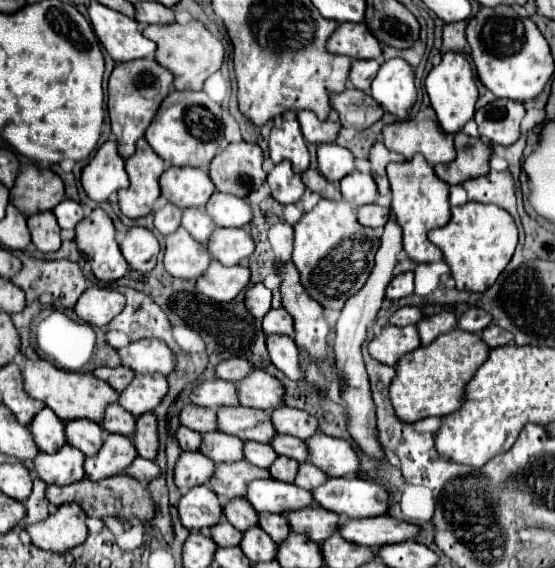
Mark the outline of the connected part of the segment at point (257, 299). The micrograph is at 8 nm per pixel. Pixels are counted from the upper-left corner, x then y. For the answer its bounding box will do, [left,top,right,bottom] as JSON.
[244,283,272,319]

